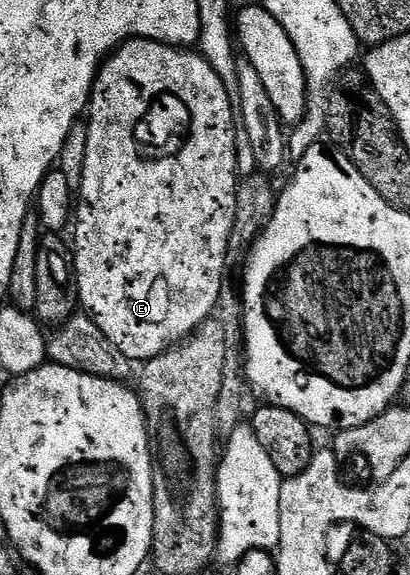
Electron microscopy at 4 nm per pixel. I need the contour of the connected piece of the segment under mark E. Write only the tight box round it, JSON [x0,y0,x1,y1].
[73,37,239,363]

